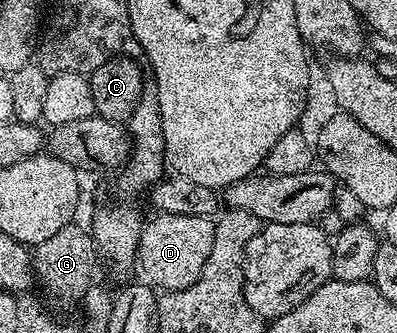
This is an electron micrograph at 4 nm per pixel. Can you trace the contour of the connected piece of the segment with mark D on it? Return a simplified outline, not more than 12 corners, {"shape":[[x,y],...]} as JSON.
{"shape":[[154,214],[142,226],[137,263],[155,289],[200,278],[214,220]]}

